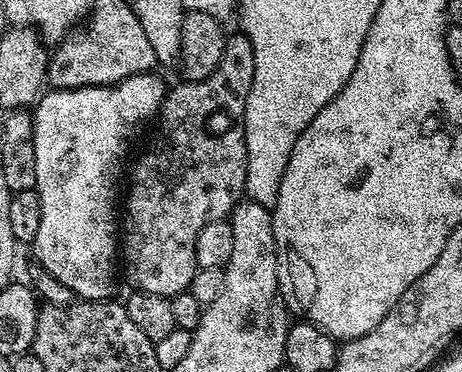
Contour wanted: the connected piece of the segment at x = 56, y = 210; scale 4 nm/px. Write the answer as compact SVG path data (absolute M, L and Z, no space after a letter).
M148 72L138 74L132 78L126 78L123 82L116 82L114 86L86 86L76 90L48 89L46 93L38 99L34 107L33 117L35 120L35 155L37 156L37 180L35 190L39 193L41 200L41 228L37 228L37 236L33 243L35 249L34 261L38 265L45 267L65 288L69 288L80 299L89 302L101 302L112 297L111 289L115 286L115 270L117 274L117 206L115 210L115 185L119 182L119 169L123 166L123 157L127 154L127 141L131 138L131 133L138 128L142 122L147 122L156 117L159 106L163 102L165 85L158 78L158 73Z

